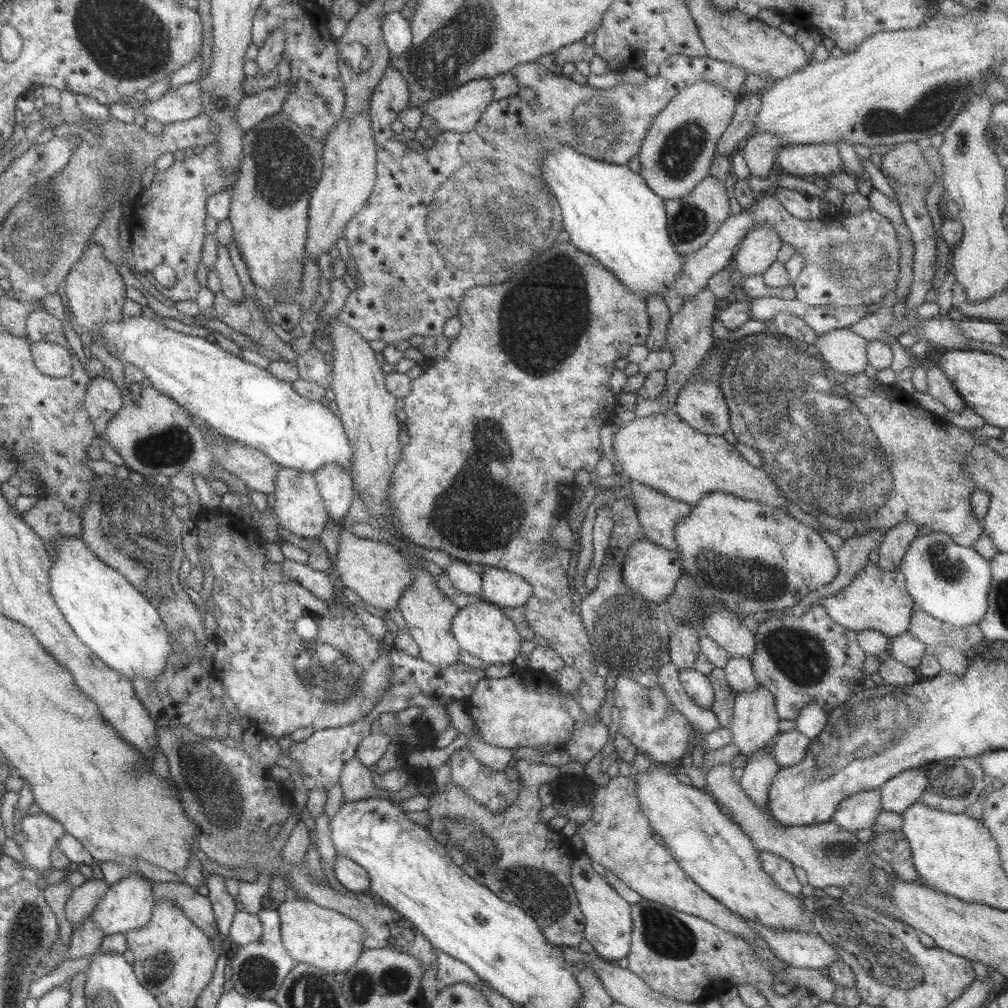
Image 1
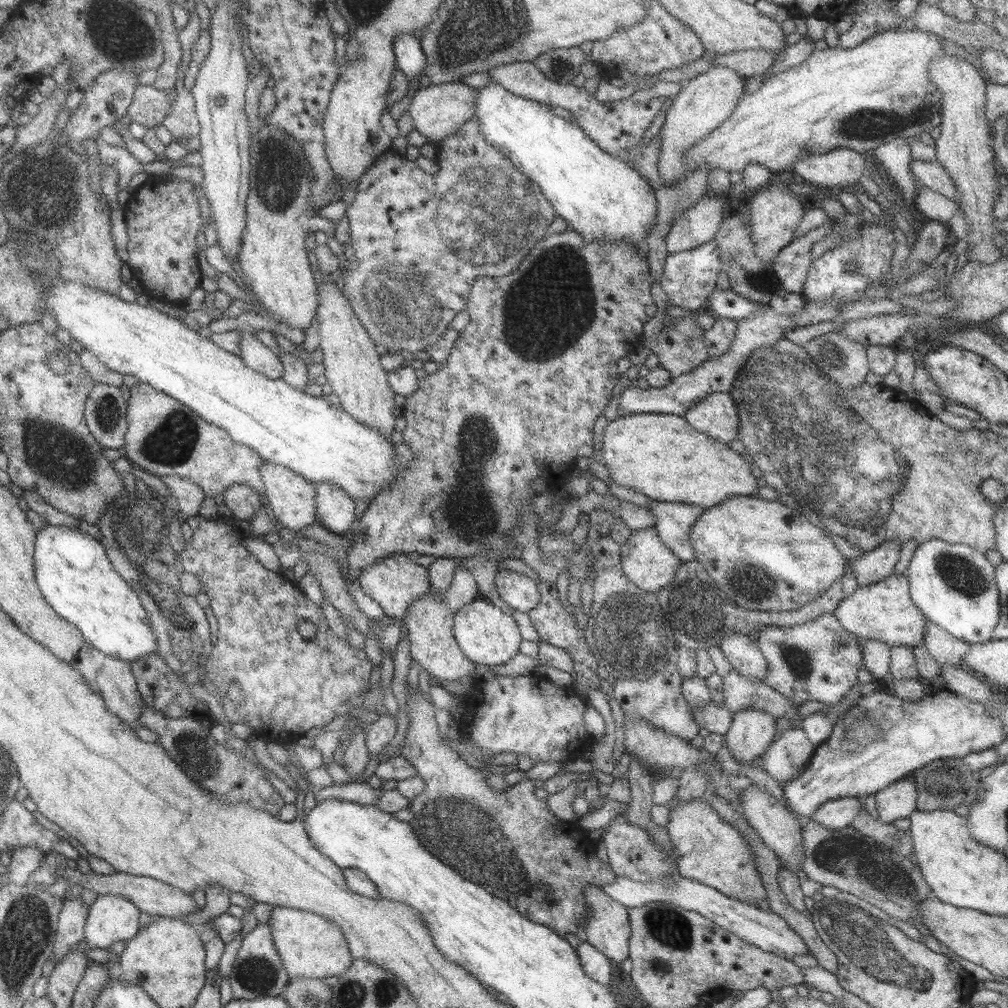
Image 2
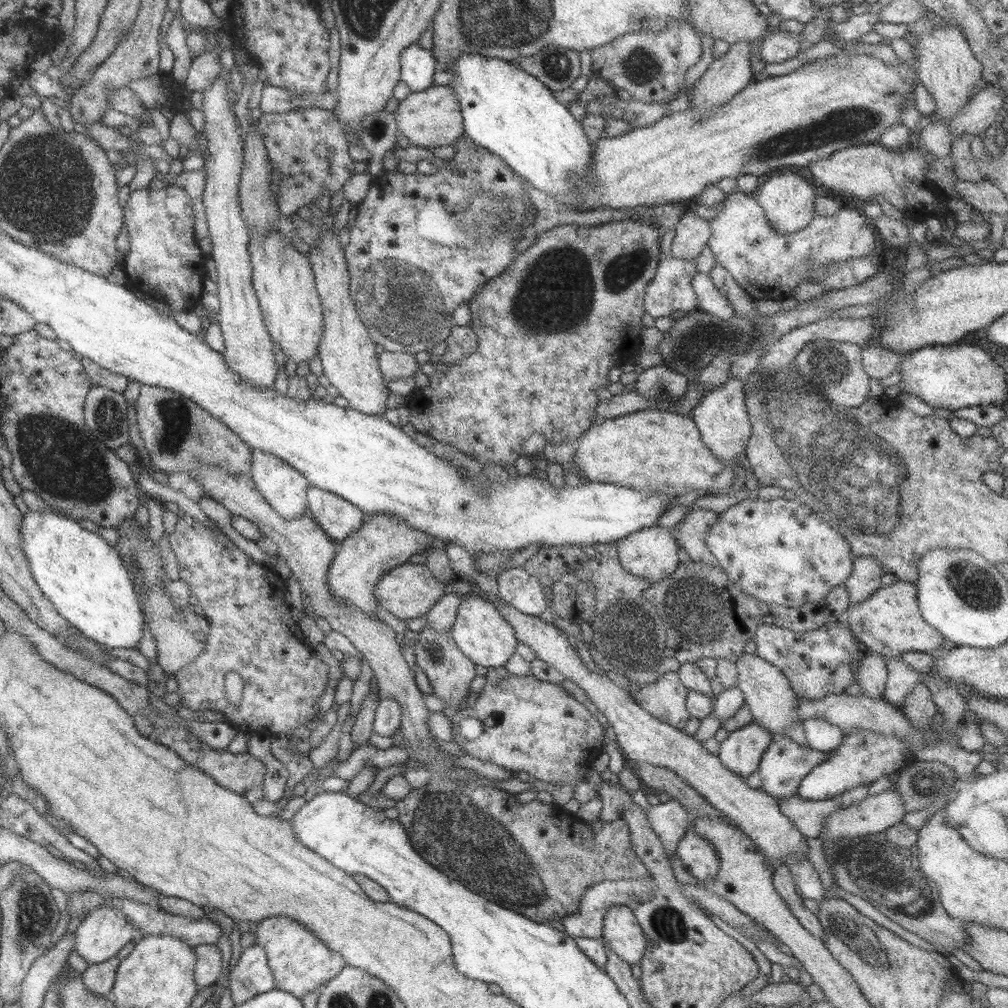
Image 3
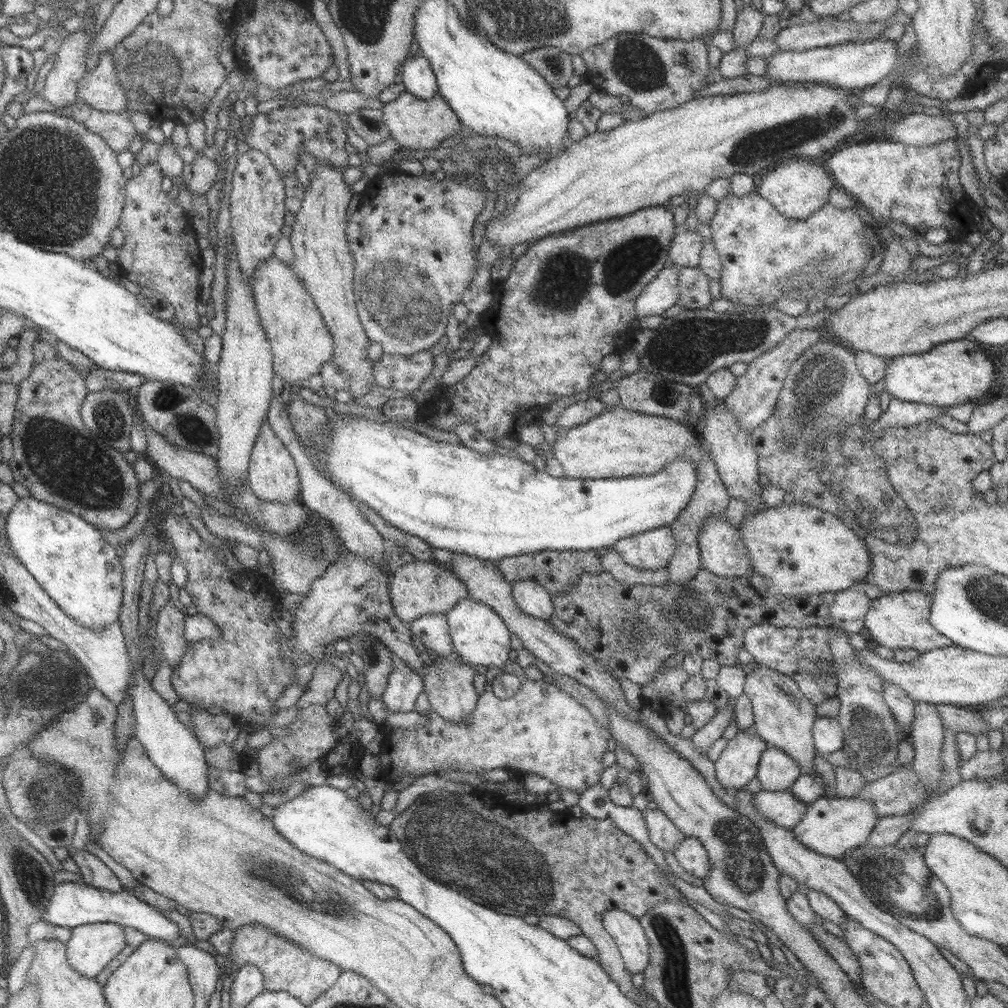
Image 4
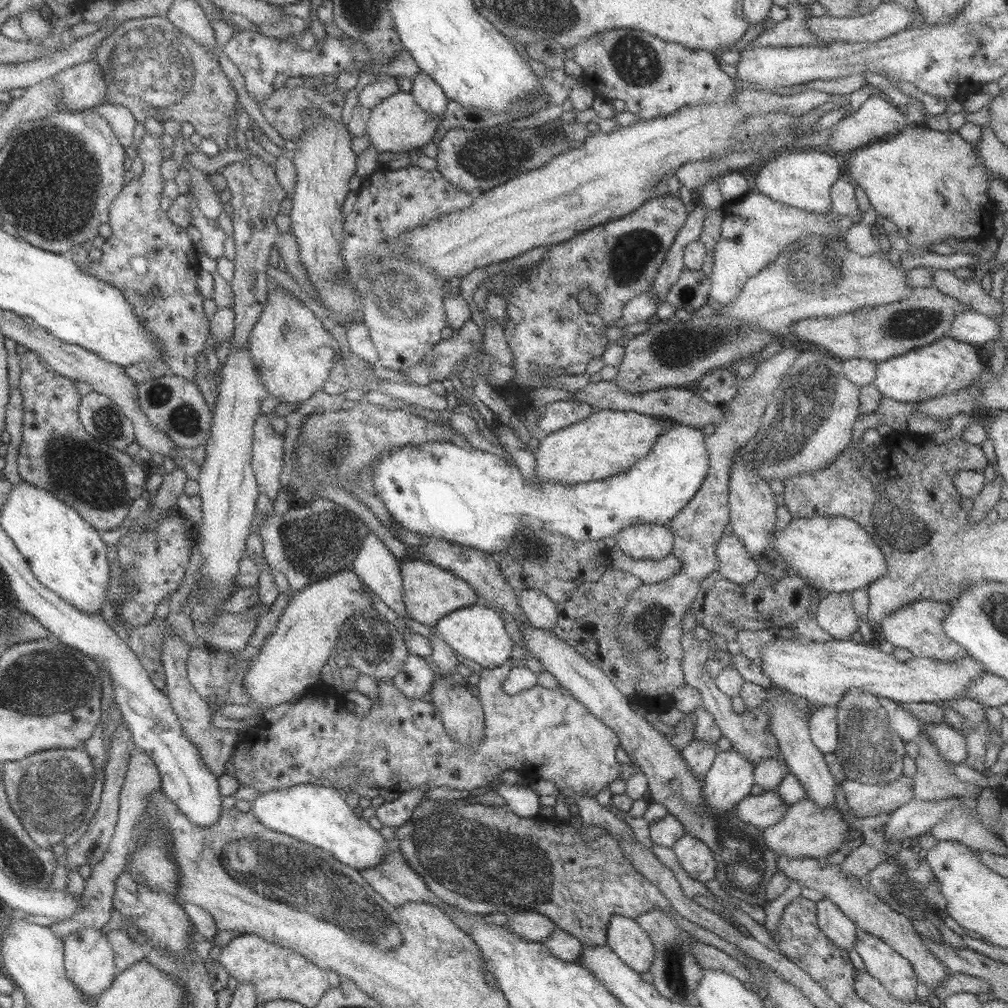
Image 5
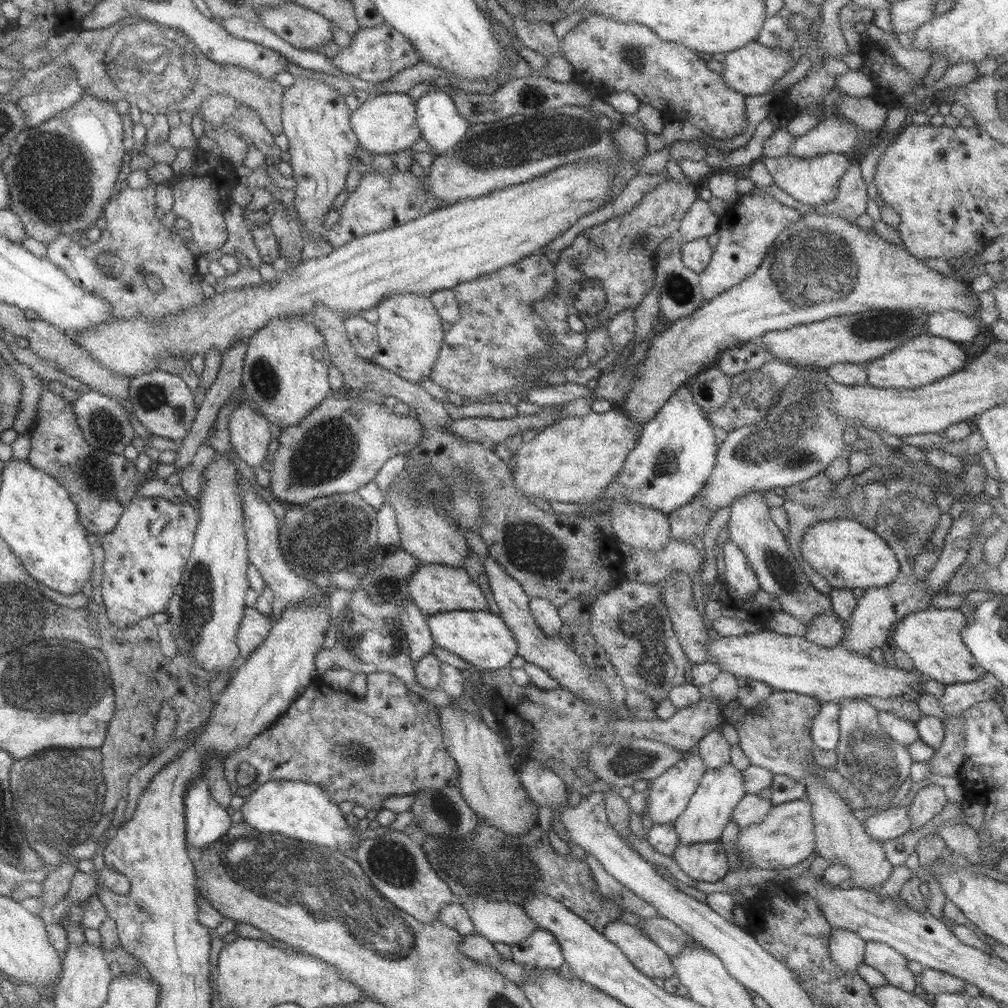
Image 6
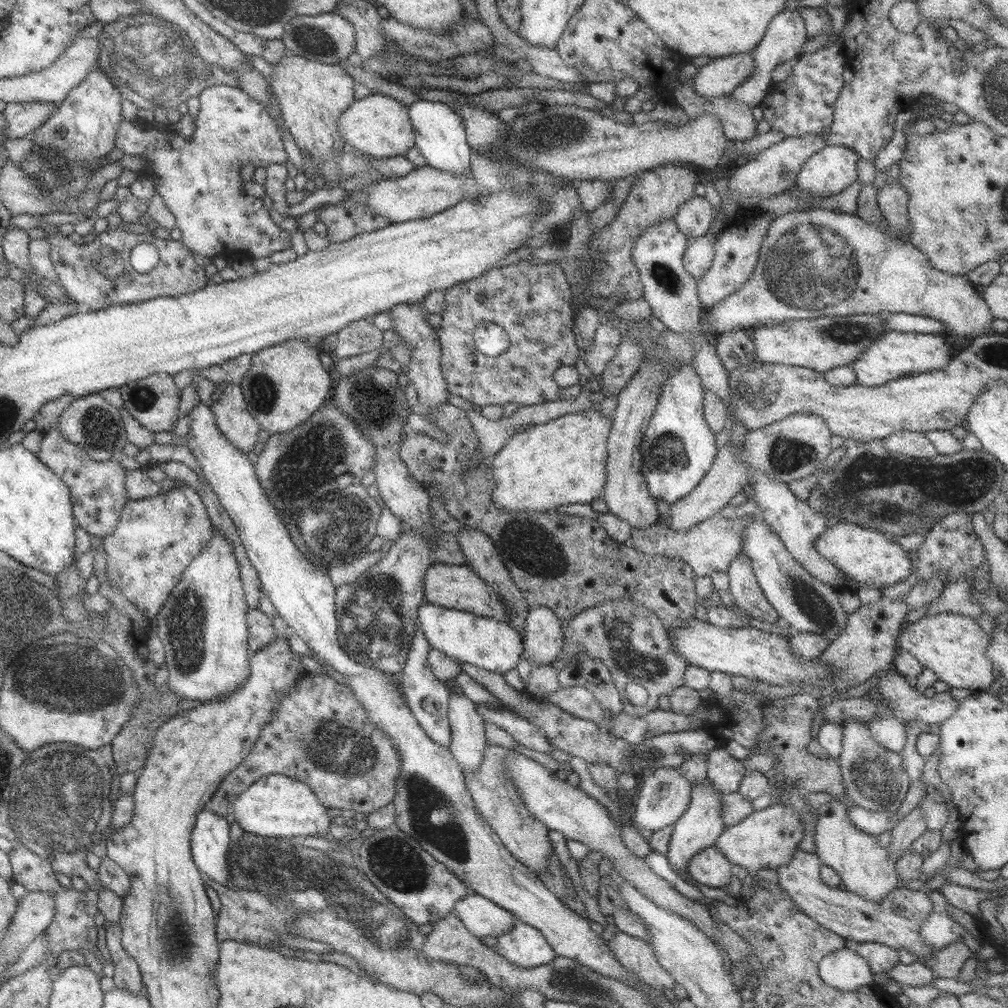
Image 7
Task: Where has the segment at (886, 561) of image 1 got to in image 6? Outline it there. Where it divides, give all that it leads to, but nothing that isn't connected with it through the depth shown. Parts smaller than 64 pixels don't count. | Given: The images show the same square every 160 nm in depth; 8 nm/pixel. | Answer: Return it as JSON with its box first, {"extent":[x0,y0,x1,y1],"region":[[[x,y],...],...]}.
{"extent":[806,612,845,648],"region":[[[834,612],[822,613],[811,620],[806,640],[812,644],[818,644],[822,648],[832,648],[840,645],[845,638],[845,627],[842,625],[839,616]]]}

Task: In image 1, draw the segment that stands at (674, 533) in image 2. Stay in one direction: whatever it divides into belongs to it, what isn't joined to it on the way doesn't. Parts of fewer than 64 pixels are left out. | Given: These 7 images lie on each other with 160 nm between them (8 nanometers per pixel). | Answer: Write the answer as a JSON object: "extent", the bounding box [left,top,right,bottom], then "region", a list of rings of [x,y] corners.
{"extent":[628,480,693,551],"region":[[[637,480],[630,482],[628,490],[645,538],[654,544],[676,551],[675,524],[688,515],[693,506],[680,499],[672,499],[671,496],[666,496],[663,492],[647,487]]]}

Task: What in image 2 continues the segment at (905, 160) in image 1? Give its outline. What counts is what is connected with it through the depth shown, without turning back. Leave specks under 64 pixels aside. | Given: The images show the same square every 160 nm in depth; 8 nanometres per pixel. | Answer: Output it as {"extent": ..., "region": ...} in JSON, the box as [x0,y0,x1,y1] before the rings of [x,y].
{"extent":[910,160,960,202],"region":[[[912,160],[910,162],[910,173],[918,187],[930,188],[930,190],[940,192],[954,202],[960,202],[960,193],[954,184],[954,179],[950,179],[950,174],[937,160],[932,162]]]}

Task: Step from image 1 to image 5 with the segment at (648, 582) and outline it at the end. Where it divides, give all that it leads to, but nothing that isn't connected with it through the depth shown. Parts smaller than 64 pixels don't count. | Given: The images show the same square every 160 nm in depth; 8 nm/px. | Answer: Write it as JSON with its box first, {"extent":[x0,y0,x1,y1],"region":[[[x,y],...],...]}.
{"extent":[616,524,674,560],"region":[[[637,524],[623,528],[616,536],[617,547],[636,560],[662,560],[673,552],[674,533],[668,525]]]}

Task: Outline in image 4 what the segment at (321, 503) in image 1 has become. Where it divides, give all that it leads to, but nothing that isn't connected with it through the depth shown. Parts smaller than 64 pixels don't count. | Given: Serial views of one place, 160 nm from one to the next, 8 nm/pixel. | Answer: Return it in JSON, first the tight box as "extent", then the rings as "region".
{"extent":[248,420,301,504],"region":[[[266,420],[250,453],[248,472],[249,487],[260,500],[290,504],[300,499],[301,480],[295,460]]]}

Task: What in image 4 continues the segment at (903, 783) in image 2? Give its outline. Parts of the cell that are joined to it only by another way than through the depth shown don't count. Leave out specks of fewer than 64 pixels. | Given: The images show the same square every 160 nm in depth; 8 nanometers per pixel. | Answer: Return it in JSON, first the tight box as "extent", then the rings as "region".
{"extent":[790,796,879,858],"region":[[[822,796],[820,799],[810,804],[801,820],[794,828],[790,830],[795,834],[795,839],[804,843],[806,848],[817,852],[824,856],[831,856],[834,858],[842,858],[846,851],[856,849],[861,844],[866,843],[868,836],[874,830],[874,827],[879,821],[879,814],[876,812],[874,803],[866,802],[862,798],[830,798]]]}

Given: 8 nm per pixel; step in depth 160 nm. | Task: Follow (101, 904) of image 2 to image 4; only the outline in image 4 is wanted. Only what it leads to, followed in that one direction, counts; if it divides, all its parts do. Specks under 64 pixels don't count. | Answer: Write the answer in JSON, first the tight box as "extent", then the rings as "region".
{"extent":[66,922,127,979],"region":[[[112,922],[84,924],[72,928],[66,944],[67,961],[80,975],[95,979],[127,947],[122,925]]]}

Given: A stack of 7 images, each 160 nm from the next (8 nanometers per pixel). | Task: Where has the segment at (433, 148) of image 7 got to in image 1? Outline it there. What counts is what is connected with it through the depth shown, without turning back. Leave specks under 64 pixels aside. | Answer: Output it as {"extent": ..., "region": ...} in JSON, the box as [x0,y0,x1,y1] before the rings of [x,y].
{"extent":[382,11,412,55],"region":[[[392,11],[384,15],[382,21],[383,39],[389,51],[394,55],[405,53],[412,44],[410,21],[401,11]]]}

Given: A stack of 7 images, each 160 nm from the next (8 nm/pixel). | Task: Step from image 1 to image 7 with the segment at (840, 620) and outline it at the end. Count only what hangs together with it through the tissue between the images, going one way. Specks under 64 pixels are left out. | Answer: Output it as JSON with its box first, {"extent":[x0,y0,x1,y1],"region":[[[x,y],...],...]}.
{"extent":[898,613,994,691],"region":[[[956,613],[926,615],[908,624],[899,634],[898,649],[914,656],[924,669],[938,675],[938,680],[950,688],[964,688],[970,691],[986,691],[994,678],[992,661],[986,657],[986,648],[992,640],[977,621],[969,616]]]}

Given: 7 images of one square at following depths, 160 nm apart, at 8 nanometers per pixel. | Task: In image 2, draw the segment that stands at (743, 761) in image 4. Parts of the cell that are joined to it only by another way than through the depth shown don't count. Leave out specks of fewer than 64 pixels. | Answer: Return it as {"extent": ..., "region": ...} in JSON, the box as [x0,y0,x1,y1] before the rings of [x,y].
{"extent":[724,708,777,763],"region":[[[744,708],[734,713],[724,744],[736,760],[747,763],[764,754],[777,737],[777,722],[772,714]]]}

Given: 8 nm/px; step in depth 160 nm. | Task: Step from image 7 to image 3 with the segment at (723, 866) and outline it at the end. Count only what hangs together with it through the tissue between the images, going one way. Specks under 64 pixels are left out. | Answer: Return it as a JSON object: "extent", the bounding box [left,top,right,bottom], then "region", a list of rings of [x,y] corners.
{"extent":[677,825,720,882],"region":[[[690,825],[678,843],[677,855],[687,871],[701,882],[714,880],[720,869],[715,846],[708,839],[697,835]]]}

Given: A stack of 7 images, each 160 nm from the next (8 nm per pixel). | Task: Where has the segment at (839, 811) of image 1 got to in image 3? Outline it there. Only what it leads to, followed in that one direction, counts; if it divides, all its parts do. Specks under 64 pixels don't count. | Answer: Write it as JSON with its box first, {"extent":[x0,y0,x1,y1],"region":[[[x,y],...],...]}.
{"extent":[776,794,842,838],"region":[[[797,794],[788,798],[776,798],[776,802],[779,802],[781,811],[806,838],[819,837],[823,830],[823,822],[842,807],[840,802],[834,799],[810,801],[803,800]]]}

